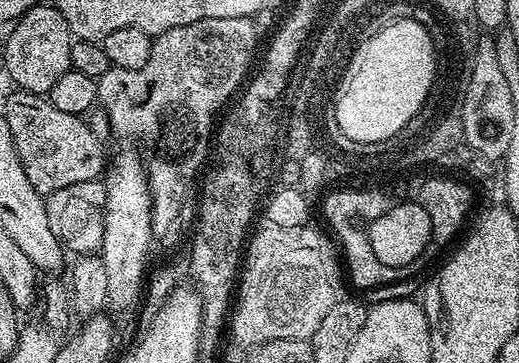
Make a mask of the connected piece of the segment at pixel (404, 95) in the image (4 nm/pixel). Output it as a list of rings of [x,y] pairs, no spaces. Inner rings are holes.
[[[419,24],[387,28],[367,48],[352,54],[345,78],[340,80],[335,108],[337,126],[353,142],[379,143],[393,138],[422,108],[425,94],[431,91],[435,63],[435,51],[427,44]]]

